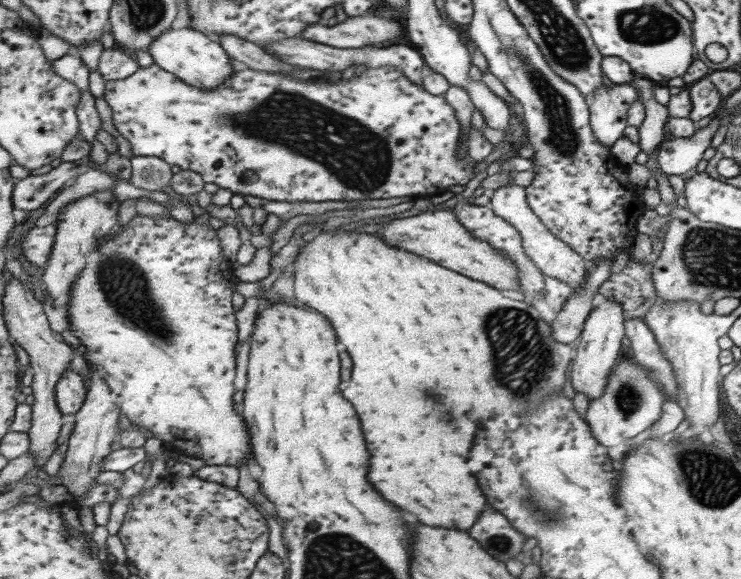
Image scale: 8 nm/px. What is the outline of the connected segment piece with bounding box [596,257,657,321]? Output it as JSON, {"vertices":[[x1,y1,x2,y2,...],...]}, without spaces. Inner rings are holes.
{"vertices":[[629,258,629,263,604,280,596,290,598,298,608,298,619,303,623,311,623,319,641,319,649,307,657,302,653,288,651,267,643,267]]}

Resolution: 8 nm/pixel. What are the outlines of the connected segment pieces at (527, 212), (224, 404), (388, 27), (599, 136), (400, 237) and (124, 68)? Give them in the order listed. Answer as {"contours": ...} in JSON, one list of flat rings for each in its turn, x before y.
{"contours":[[[509,185,494,190,489,207,504,220,509,221,524,238,525,252,546,276,558,278,574,287,575,290,582,288,585,282,587,270,583,265,581,254,567,245,549,226,545,225,541,218,533,212,529,205,528,189,523,185]],[[137,215,131,220,127,225,121,226,114,231,114,237,111,237,105,242,105,244,99,245,99,249,93,253,92,257,86,262,86,267,82,269,81,276,78,276,77,282,73,287,73,296,70,298,69,307,66,309,67,319,69,327,66,330,66,336,68,340,72,341,74,345,80,345,85,348,85,353,83,358,87,360,88,364,93,365,98,373,106,380,106,383,112,388,112,392,119,396,121,401,121,412,122,415,126,416,131,420,131,424,143,426,147,430,154,434,155,438,158,438,163,442,164,448,179,451,184,455,187,455,195,459,203,459,207,465,229,465,238,467,243,461,247,461,246,458,251,458,249,454,245,457,245,452,247,452,247,446,252,446,252,436,248,429,247,420,243,416,239,416,239,411,236,406,233,406,233,396,235,396,235,378,237,378,237,362,235,362,235,350,237,348,237,340,239,340,239,331,237,312,233,308,233,294,235,294,237,279,235,277,235,270,232,269,231,263,229,261,223,260,223,252,221,252,221,242,219,242,219,236,217,236,217,227,210,224,210,227,205,227,205,225,199,225,193,222,191,223,181,223,177,220,169,218,149,218,149,216]],[[373,14,348,17,335,25,312,24,305,29,303,39,318,42,330,47,349,49,366,46,383,47,387,42,395,42,401,36,407,36,403,20,377,17]],[[630,83,601,85,593,91,588,101,588,121,593,136,599,144,611,147,621,138,628,116,628,108,639,98,639,92]],[[438,210,409,216,401,215,400,219,383,223,376,234,383,236,393,247,429,258,445,268,473,277,473,280,485,281,506,294,516,297,524,294,520,286,520,268,517,268,514,260,493,249,489,241,481,241,479,236,473,236,453,212]],[[121,48,103,49,99,57,98,70,106,82,125,80,140,69,134,56]]]}

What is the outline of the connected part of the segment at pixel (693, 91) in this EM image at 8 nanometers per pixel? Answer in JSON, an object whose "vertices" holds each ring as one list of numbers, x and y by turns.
{"vertices":[[706,76,693,81,686,87,691,105,689,114,686,116,689,120,696,124,701,118,709,114,714,115,719,111,724,94,717,92,715,85,711,84]]}

